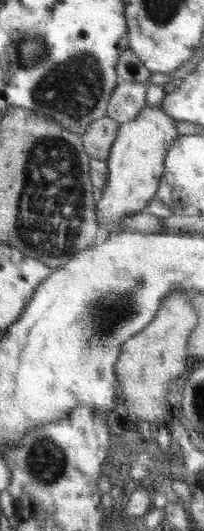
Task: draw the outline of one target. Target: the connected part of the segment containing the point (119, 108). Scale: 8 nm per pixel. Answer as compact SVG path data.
M118 82L113 90L106 116L119 123L125 123L139 116L146 106L146 83Z

